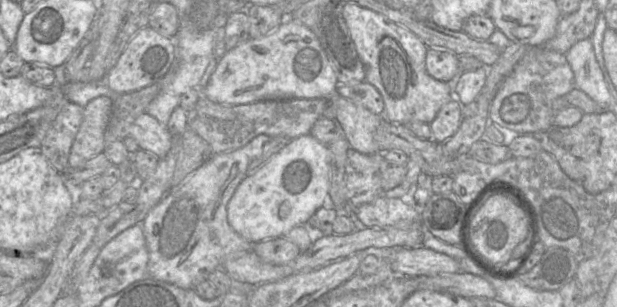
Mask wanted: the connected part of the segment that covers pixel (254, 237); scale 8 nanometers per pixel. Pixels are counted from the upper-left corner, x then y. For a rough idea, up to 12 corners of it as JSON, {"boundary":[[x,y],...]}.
{"boundary":[[306,134],[246,176],[227,220],[256,244],[327,200],[329,149]]}

